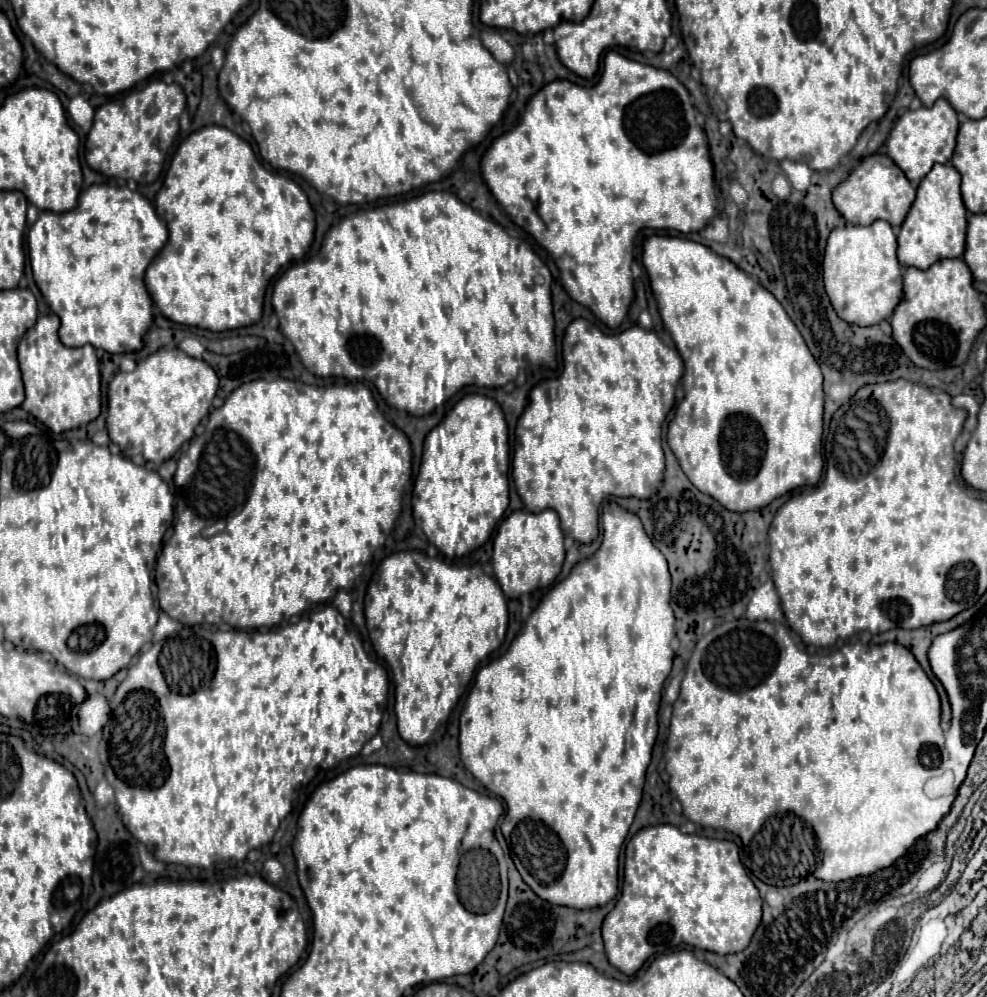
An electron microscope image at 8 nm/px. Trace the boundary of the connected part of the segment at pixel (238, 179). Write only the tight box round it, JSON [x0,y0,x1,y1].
[144,125,314,331]

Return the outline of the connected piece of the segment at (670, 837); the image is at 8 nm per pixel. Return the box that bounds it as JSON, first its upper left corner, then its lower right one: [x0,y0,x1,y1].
[602,825,760,975]

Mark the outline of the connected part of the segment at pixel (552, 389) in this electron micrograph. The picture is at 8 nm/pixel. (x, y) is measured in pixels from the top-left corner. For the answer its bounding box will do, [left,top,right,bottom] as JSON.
[512,319,684,543]

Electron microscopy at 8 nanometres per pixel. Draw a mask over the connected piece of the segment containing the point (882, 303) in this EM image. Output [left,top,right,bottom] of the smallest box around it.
[822,221,902,327]

